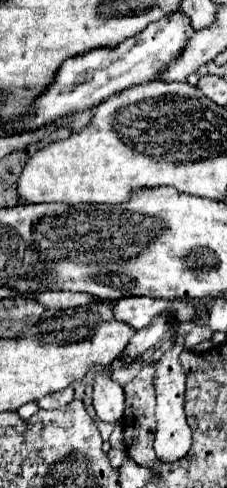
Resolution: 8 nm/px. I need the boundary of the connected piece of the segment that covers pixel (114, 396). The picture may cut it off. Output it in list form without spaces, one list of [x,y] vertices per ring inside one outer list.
[[[96,375],[94,381],[94,409],[104,423],[118,423],[124,413],[124,391],[106,375]]]

